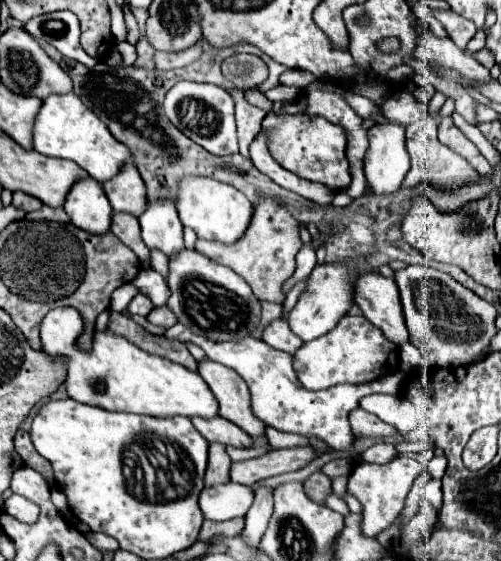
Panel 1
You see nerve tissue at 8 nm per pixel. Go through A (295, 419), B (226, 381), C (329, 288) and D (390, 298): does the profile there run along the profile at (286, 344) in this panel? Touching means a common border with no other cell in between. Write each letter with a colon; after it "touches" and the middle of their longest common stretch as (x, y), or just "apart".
A: touches (275, 347)
B: apart
C: touches (293, 331)
D: apart

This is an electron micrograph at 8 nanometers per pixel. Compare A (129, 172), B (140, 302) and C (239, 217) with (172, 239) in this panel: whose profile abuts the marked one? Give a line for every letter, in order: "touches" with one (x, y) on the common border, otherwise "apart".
A: touches (144, 209)
B: apart
C: touches (177, 214)

